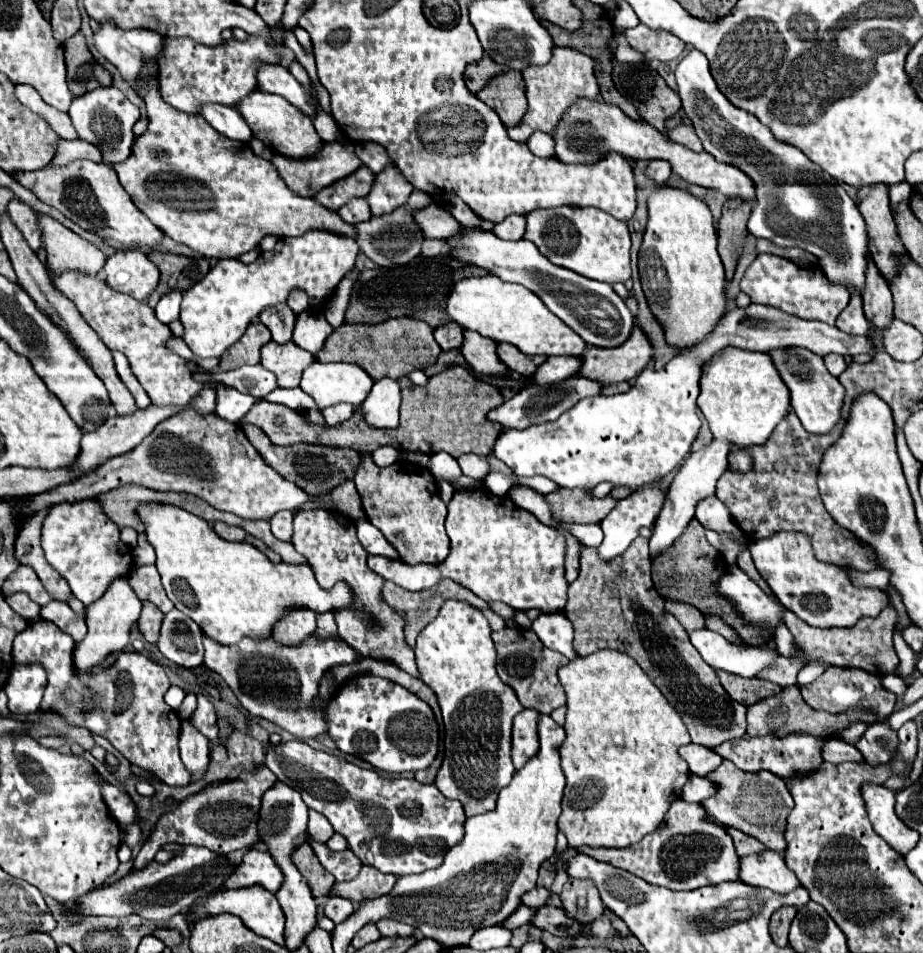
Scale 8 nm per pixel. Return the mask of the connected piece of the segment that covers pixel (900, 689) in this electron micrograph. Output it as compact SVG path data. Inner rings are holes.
M883 677L881 681L883 681L883 687L887 687L889 691L893 691L897 695L903 695L905 689L907 689L907 685L901 679L897 679L897 677Z

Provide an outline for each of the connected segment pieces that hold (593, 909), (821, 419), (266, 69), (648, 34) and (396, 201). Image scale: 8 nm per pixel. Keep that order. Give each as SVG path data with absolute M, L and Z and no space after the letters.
M569 879L561 891L561 901L563 909L581 923L591 923L603 913L603 901L591 881Z
M783 347L783 349L771 351L769 355L771 355L773 365L777 367L781 379L785 381L785 385L791 393L791 407L797 413L797 417L801 419L803 427L809 433L829 433L839 419L845 389L837 381L837 377L833 377L825 369L823 357L815 355L813 351L805 351L803 347L795 347L795 349Z
M259 63L259 75L257 75L257 79L259 79L259 89L263 89L263 91L267 91L267 93L283 95L289 103L293 103L295 107L299 107L305 115L313 117L313 107L307 103L307 95L303 93L305 89L299 85L299 81L297 81L287 69L283 69L283 67L279 67L279 65L271 67L271 63Z
M645 25L625 31L627 43L639 51L647 61L671 61L685 51L685 43L669 31L653 31Z
M395 165L385 167L385 171L375 175L375 183L367 195L371 213L385 215L397 207L403 207L411 191L413 191L411 183L407 183L407 179L401 175L401 171Z

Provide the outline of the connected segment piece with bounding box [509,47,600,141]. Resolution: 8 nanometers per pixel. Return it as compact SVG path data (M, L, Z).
M555 47L553 49L553 59L545 67L523 69L523 79L525 79L525 85L527 85L529 111L517 127L509 129L509 137L513 141L527 141L533 131L553 133L553 129L555 129L557 121L561 119L563 111L577 97L587 97L589 99L600 97L597 79L593 75L593 59L589 55L583 55L583 53L567 49L567 47Z

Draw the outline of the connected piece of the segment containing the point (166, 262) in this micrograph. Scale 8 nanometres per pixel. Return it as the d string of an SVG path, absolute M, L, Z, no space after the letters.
M151 251L149 259L161 271L161 281L159 281L157 289L147 299L147 303L151 303L151 307L157 305L159 297L165 295L167 289L187 291L191 285L195 285L203 277L203 271L201 271L197 259L173 255L173 253L163 253L163 251Z

